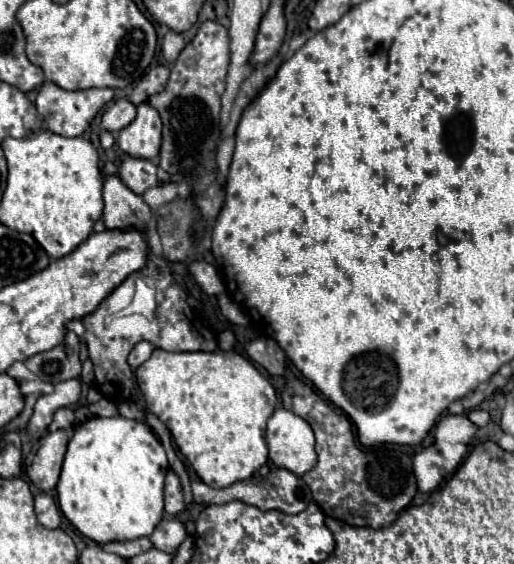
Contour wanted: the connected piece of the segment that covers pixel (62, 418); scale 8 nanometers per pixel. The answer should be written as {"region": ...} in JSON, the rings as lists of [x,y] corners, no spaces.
{"region":[[[60,408],[56,414],[54,414],[54,420],[52,424],[48,426],[48,432],[54,432],[54,430],[60,430],[60,428],[74,428],[74,410],[72,408]]]}

